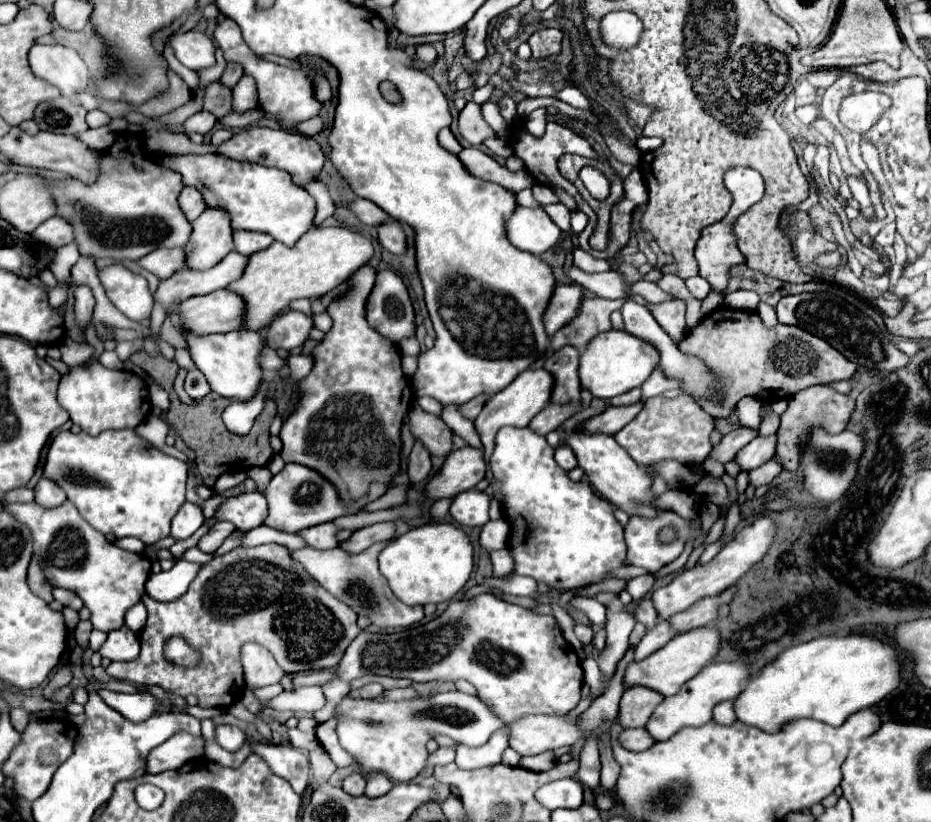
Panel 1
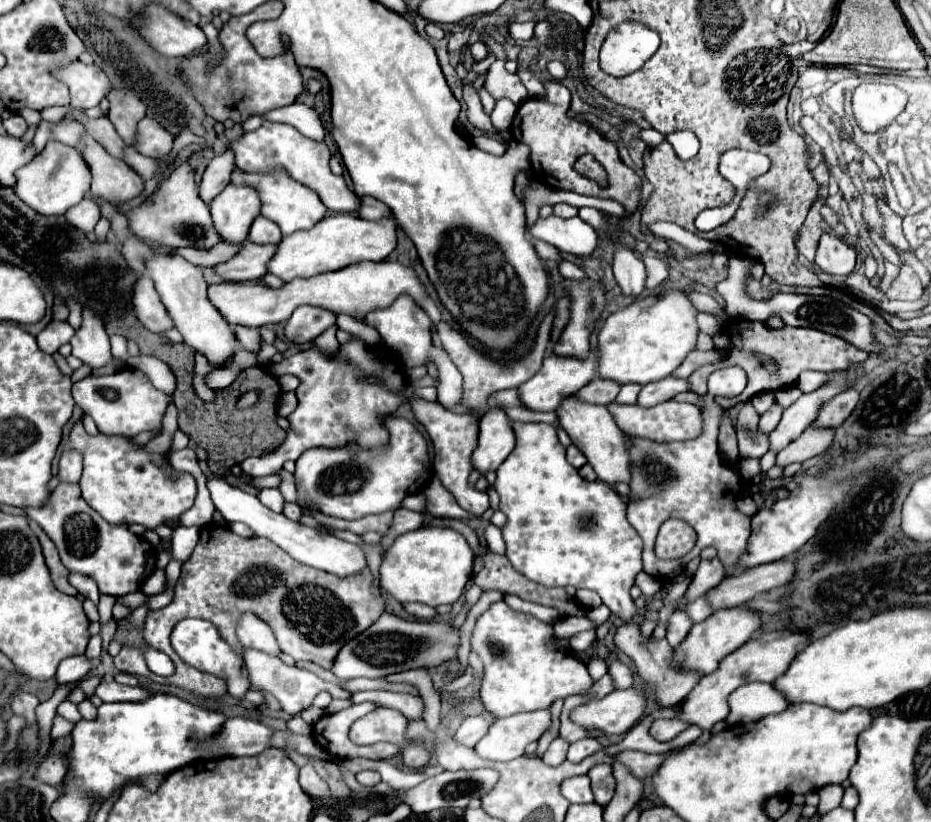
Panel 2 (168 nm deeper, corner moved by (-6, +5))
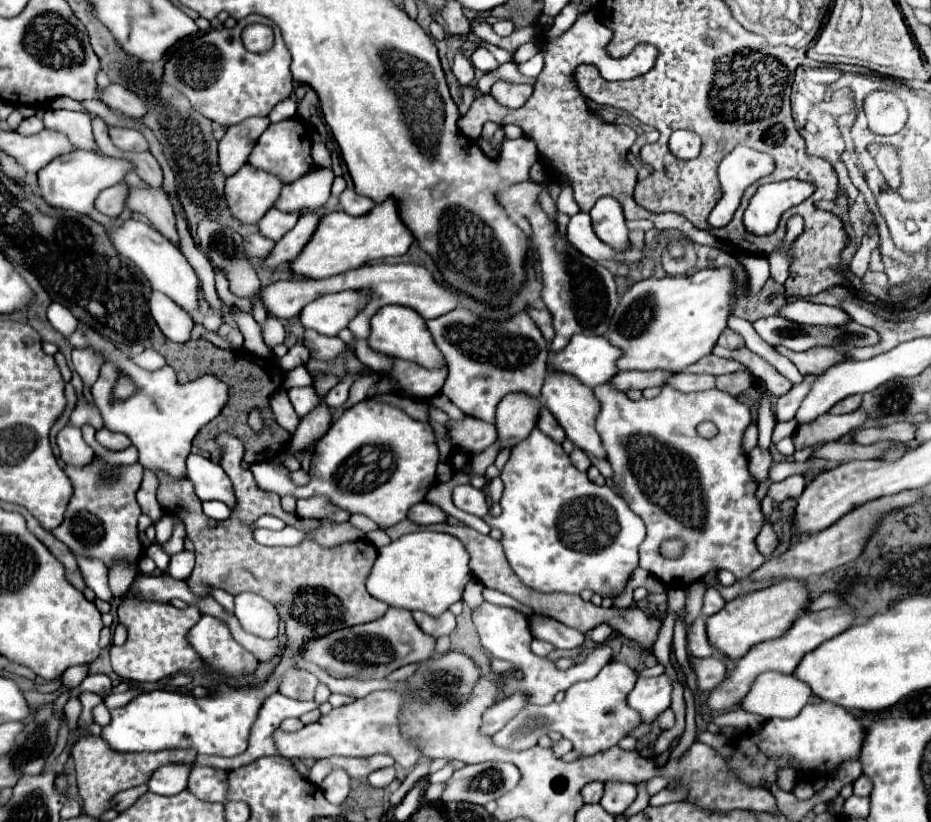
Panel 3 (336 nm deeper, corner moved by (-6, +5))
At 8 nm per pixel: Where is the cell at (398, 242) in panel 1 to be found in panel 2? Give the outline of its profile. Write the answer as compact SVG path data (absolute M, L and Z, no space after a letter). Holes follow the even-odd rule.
M360 196L360 208L358 208L358 216L364 220L378 220L384 216L392 216L388 206L378 202L376 198L370 196Z

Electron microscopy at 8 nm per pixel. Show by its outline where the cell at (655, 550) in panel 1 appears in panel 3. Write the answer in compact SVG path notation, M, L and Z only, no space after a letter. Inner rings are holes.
M602 384L594 388L594 394L600 400L596 428L604 442L606 458L614 470L614 484L618 486L618 494L646 524L646 540L640 546L640 568L648 570L666 586L688 588L710 568L730 570L742 580L762 566L764 556L758 552L754 540L762 528L764 516L760 502L754 498L758 482L750 476L748 458L742 450L742 434L750 424L748 406L720 390L682 394L664 386L656 398L634 402L624 392L612 390L610 384ZM704 420L714 420L718 428L718 434L710 440L696 434L696 426ZM668 538L682 538L686 542L682 558L668 560L658 554L660 542Z

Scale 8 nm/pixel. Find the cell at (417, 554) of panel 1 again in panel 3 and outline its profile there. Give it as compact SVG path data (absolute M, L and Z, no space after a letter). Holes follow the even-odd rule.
M414 532L406 534L388 546L378 550L376 564L368 576L368 592L394 608L422 610L430 616L438 616L448 610L450 604L462 598L466 582L472 578L468 568L468 550L452 534L442 532Z

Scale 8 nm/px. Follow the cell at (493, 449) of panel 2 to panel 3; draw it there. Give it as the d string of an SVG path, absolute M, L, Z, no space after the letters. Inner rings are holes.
M508 394L496 406L496 442L502 450L514 448L522 442L532 428L536 426L540 402L536 398L528 398L524 394Z

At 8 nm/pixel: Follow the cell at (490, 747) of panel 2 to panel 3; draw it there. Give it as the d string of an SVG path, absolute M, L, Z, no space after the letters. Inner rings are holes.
M622 662L606 664L600 674L586 682L576 682L566 690L566 696L560 704L552 702L548 706L526 706L522 708L498 734L492 736L492 742L506 750L526 750L532 748L540 736L550 732L560 732L566 740L574 744L574 750L580 756L592 756L610 746L616 746L628 730L640 724L640 714L626 706L626 694L634 688L638 680L636 672Z

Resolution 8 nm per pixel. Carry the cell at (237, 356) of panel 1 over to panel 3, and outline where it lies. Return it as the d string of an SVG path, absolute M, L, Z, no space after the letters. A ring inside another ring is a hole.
M126 220L122 226L118 226L112 234L110 234L116 250L130 258L142 272L144 276L150 280L152 290L158 290L162 294L166 294L168 298L172 298L178 306L182 306L184 312L188 312L196 322L198 322L198 300L200 300L200 280L194 272L194 268L188 264L188 260L182 256L182 252L178 248L174 248L174 244L162 236L158 230L154 230L152 226L138 222L138 220Z

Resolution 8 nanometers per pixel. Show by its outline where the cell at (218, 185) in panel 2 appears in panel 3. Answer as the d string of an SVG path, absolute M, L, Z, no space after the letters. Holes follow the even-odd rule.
M248 118L242 124L234 124L226 130L218 146L218 168L228 178L246 164L254 142L268 128L268 118Z

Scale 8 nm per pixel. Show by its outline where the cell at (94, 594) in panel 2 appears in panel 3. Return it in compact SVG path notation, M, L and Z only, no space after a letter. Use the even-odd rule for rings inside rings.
M80 558L78 566L80 566L82 580L84 580L86 588L90 588L96 594L96 598L110 600L112 594L108 590L108 570L106 570L106 566L102 566L102 562L98 562L98 560L88 560L88 558Z

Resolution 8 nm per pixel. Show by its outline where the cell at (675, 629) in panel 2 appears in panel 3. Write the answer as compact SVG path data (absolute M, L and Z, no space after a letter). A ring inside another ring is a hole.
M699 616L688 627L687 635L687 649L692 656L695 657L709 657L712 654L712 648L708 646L706 640L706 618Z

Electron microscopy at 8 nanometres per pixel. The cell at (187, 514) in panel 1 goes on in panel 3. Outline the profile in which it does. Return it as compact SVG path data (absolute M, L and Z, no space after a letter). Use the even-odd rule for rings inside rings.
M182 550L182 552L170 556L168 574L170 574L172 578L186 580L186 578L190 576L192 568L194 568L194 552L190 552L190 550Z

